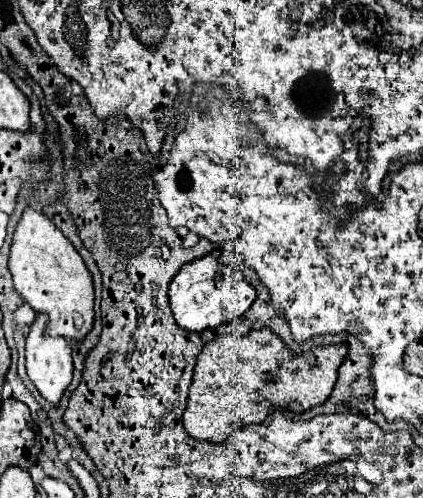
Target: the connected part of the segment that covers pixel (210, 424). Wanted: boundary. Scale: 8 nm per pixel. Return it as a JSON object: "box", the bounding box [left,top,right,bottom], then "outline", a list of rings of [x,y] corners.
{"box":[184,328,346,442],"outline":[[[270,328],[252,330],[246,336],[218,336],[198,356],[188,408],[184,412],[184,428],[196,440],[224,442],[240,428],[264,422],[270,406],[300,414],[324,404],[336,384],[338,366],[346,360],[346,354],[346,344],[330,344],[294,356]]]}

